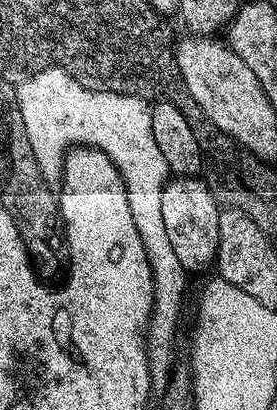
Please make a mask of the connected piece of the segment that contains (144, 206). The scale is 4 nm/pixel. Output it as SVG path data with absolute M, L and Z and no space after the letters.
M60 68L36 70L24 82L16 87L19 112L23 112L23 128L27 128L27 140L31 140L31 152L43 172L50 180L62 177L63 163L70 148L91 146L102 150L115 164L119 176L125 185L127 200L131 204L131 216L135 216L135 228L139 228L139 236L143 240L143 248L147 252L147 260L153 269L155 296L153 297L153 317L147 331L147 346L149 351L149 371L153 373L154 391L164 391L169 383L169 375L175 365L173 350L169 345L177 334L177 321L181 318L181 305L185 302L185 278L187 271L179 262L175 251L163 226L162 197L163 190L171 178L167 160L163 160L163 152L159 152L155 144L155 132L151 132L151 116L153 111L150 103L144 98L136 98L130 94L116 94L102 90L88 90L79 80Z

